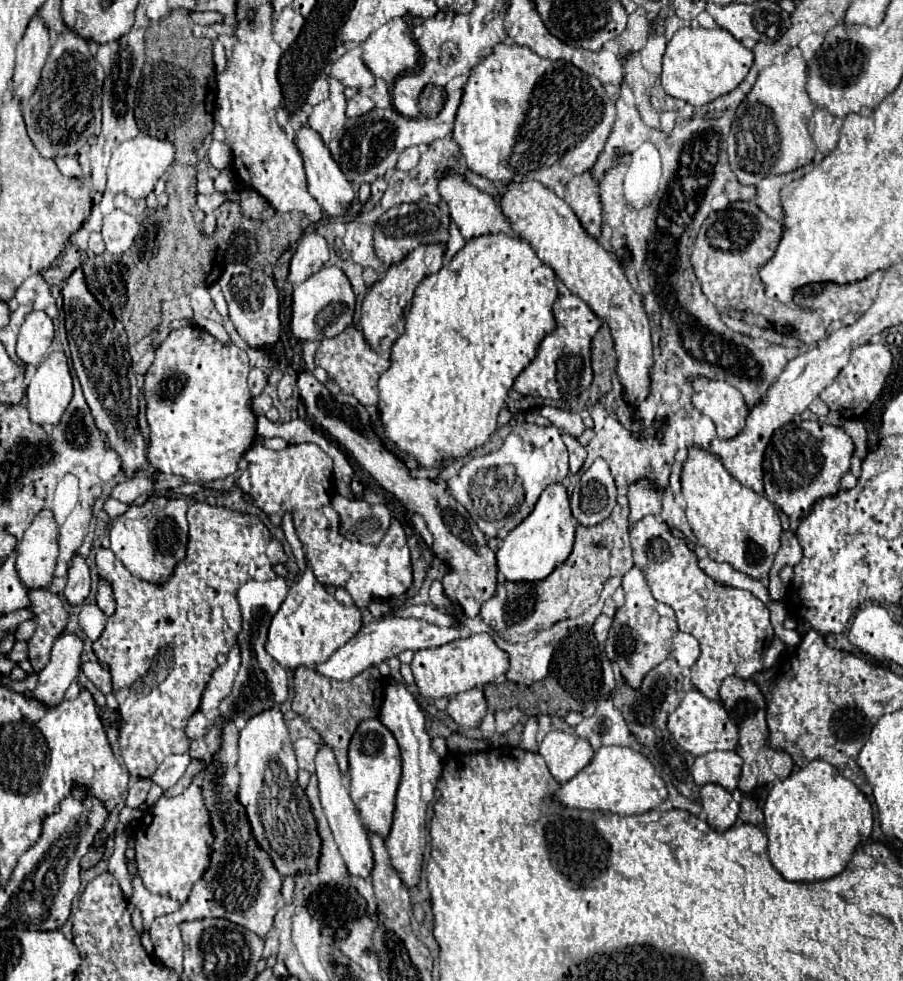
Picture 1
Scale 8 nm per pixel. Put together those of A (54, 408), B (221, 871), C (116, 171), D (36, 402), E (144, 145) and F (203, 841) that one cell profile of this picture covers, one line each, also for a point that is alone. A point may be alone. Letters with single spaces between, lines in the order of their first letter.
A D
B
C E
F

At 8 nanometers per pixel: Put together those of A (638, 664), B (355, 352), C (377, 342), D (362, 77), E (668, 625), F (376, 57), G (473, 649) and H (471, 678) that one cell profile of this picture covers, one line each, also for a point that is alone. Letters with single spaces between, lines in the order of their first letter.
A E
B
C
D
F
G H

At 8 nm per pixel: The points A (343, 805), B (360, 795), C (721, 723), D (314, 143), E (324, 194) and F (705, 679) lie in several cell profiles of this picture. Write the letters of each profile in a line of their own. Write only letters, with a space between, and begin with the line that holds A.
A
B
C
D E
F

